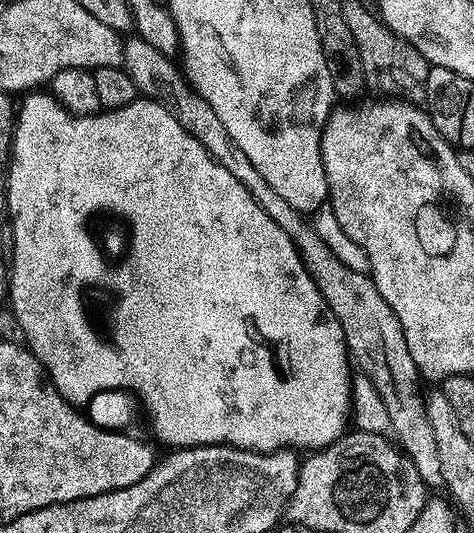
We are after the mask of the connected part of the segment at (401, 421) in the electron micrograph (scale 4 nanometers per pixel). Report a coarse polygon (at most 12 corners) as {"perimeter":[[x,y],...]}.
{"perimeter":[[145,40],[136,92],[170,113],[299,250],[350,362],[424,487],[442,488],[421,376],[370,274],[350,271]]}

